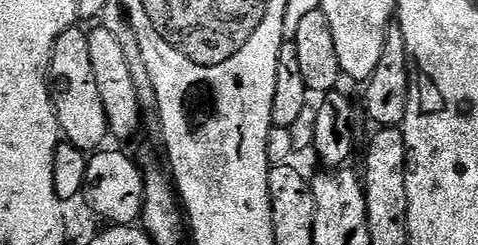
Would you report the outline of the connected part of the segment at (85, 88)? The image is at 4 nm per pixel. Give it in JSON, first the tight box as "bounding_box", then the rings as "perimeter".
{"bounding_box":[49,26,109,154],"perimeter":[[[76,26],[65,30],[65,34],[55,40],[49,73],[51,99],[55,101],[55,113],[66,143],[77,146],[88,154],[94,154],[109,140],[109,127],[101,90],[97,88],[97,77],[93,72],[93,61],[89,58],[89,38],[81,28]]]}

